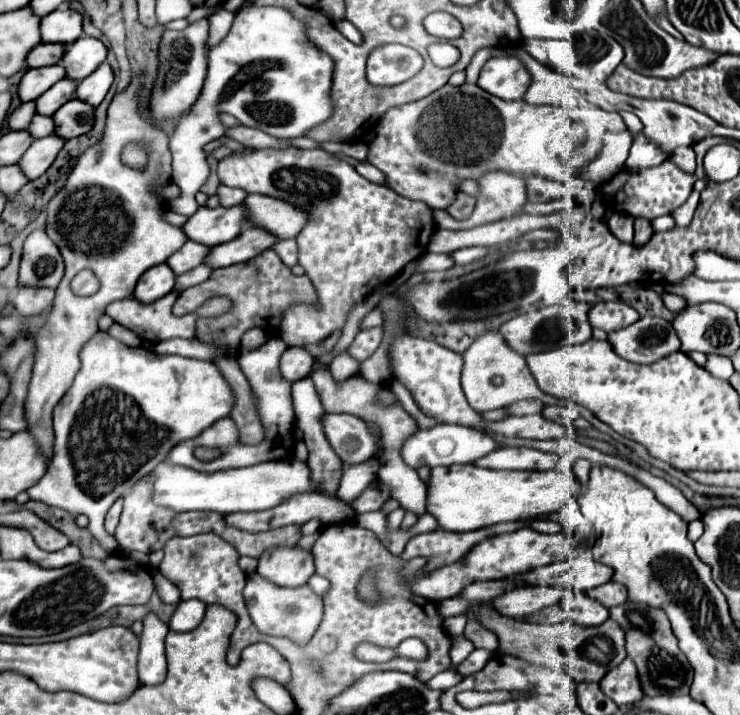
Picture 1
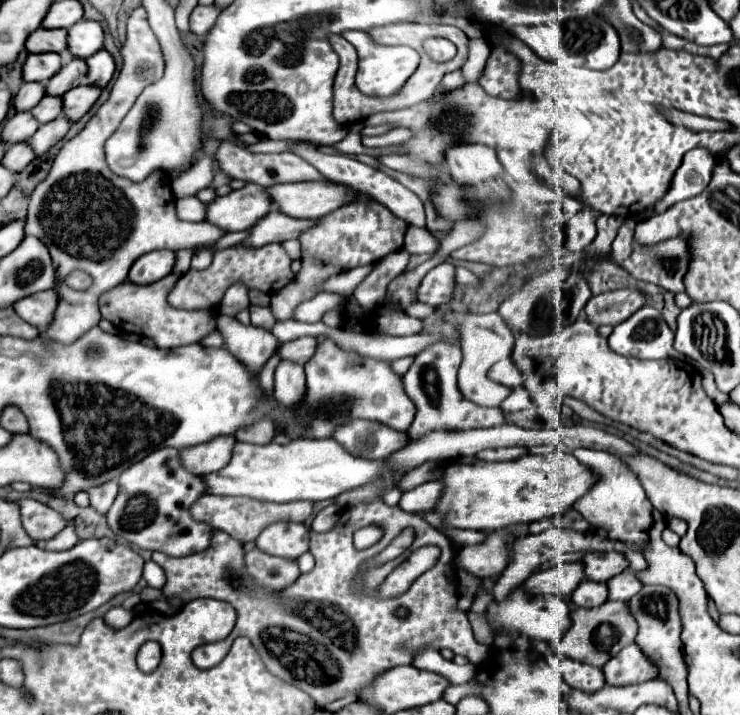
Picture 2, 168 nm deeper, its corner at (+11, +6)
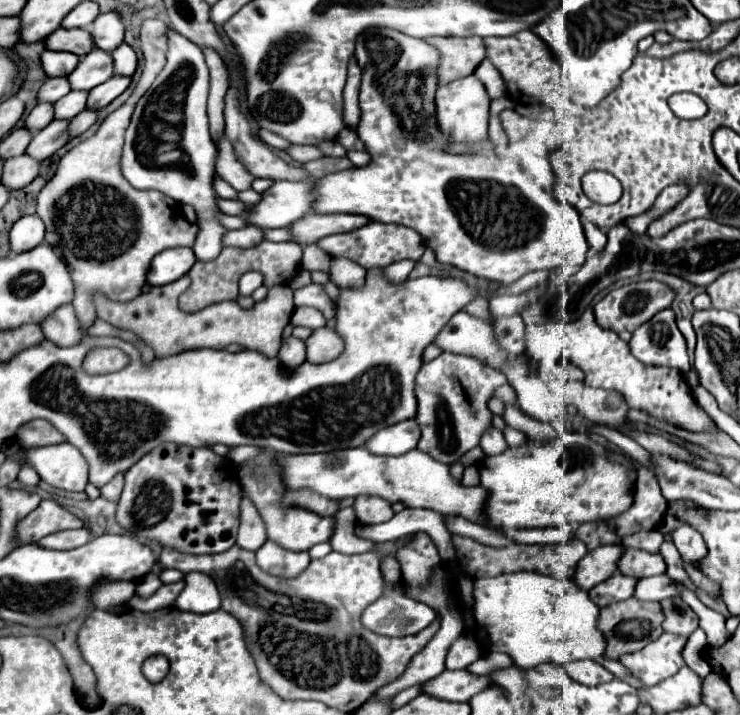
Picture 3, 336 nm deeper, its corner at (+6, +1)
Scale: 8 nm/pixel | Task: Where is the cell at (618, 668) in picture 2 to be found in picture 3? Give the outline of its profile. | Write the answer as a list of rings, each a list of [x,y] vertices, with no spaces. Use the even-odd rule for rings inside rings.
[[[661,634],[657,640],[649,642],[643,650],[621,656],[621,664],[637,676],[645,686],[653,686],[683,668],[681,648],[685,644],[685,636]]]

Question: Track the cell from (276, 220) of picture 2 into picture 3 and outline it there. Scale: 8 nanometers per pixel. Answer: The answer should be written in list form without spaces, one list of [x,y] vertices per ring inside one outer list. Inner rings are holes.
[[[311,212],[311,214],[305,214],[303,220],[297,220],[293,226],[289,226],[289,232],[293,242],[307,246],[307,244],[315,244],[317,240],[329,234],[349,232],[367,222],[369,218],[359,214],[313,214]]]

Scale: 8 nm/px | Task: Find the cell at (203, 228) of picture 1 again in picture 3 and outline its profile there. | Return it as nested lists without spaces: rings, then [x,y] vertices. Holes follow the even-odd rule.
[[[275,182],[269,190],[261,194],[261,200],[247,208],[243,218],[247,224],[253,224],[261,230],[267,228],[287,228],[301,216],[311,210],[313,182]]]

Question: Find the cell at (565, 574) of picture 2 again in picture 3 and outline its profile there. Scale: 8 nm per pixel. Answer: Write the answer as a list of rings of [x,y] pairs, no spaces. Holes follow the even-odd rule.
[[[613,544],[613,546],[599,546],[591,552],[585,554],[585,558],[579,560],[573,580],[579,588],[593,588],[595,584],[607,580],[609,576],[613,576],[617,572],[617,560],[621,556],[621,546]]]

